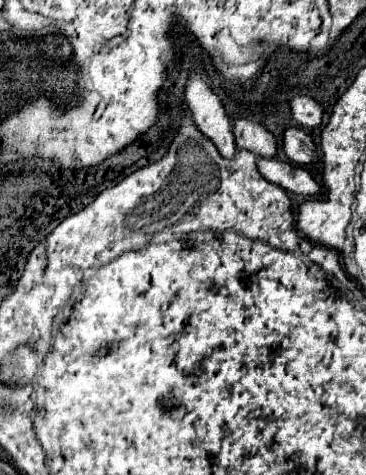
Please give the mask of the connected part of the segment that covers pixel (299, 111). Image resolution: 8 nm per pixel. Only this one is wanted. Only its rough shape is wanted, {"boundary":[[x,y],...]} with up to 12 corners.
{"boundary":[[295,96],[291,112],[307,130],[323,124],[321,106],[309,96]]}

